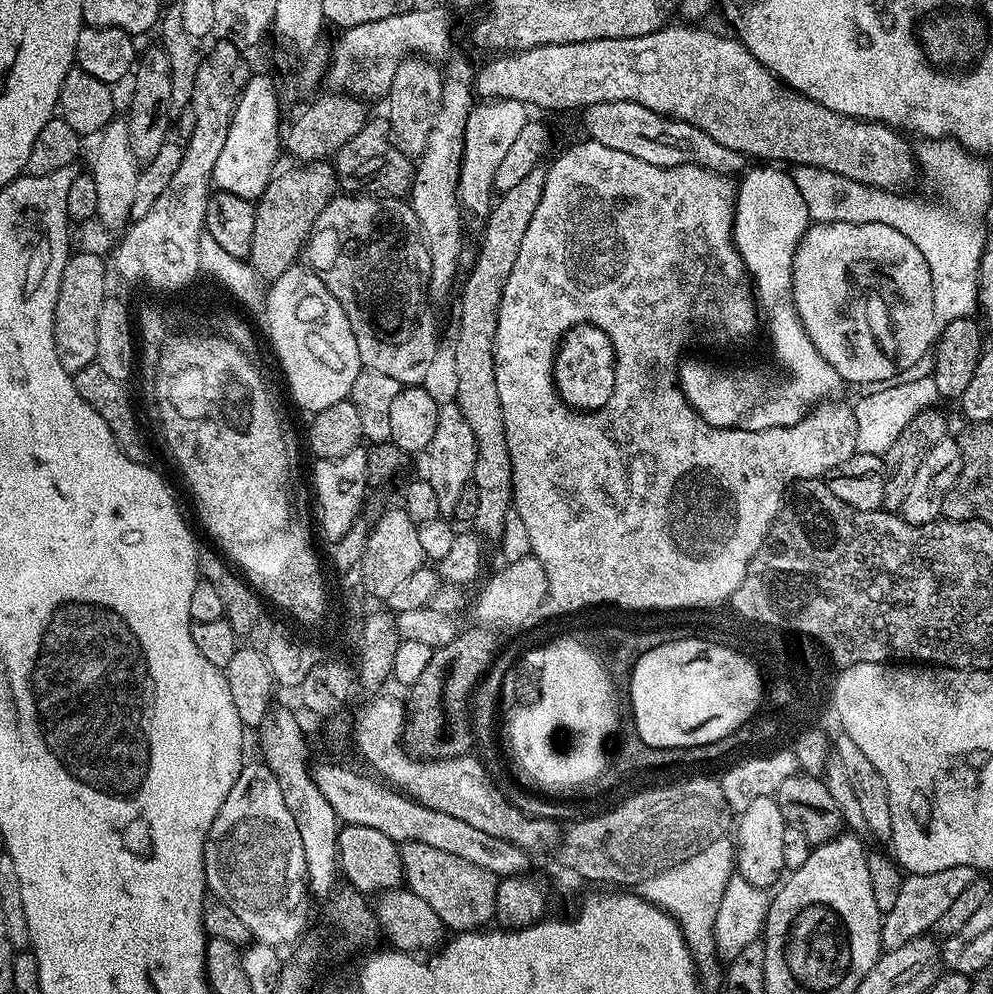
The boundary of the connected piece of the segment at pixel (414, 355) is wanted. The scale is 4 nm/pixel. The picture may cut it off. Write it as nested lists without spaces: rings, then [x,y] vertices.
[[[336,194],[314,222],[312,232],[309,233],[307,243],[304,245],[302,256],[307,267],[311,268],[312,273],[318,278],[322,278],[326,290],[330,290],[330,294],[334,294],[334,298],[338,298],[338,302],[350,322],[350,330],[354,330],[356,335],[361,365],[365,369],[373,368],[378,370],[378,374],[386,374],[390,378],[394,378],[401,386],[423,385],[425,383],[424,379],[428,376],[428,371],[432,368],[432,363],[436,360],[436,328],[432,325],[431,314],[427,312],[428,304],[430,305],[428,294],[430,254],[420,237],[418,218],[414,214],[411,203],[407,199],[394,196]]]

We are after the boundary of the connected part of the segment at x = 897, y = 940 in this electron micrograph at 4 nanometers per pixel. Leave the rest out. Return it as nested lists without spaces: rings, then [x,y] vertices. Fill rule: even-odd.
[[[950,866],[938,874],[907,875],[902,881],[898,892],[897,901],[881,921],[881,945],[885,949],[897,948],[905,945],[927,933],[935,927],[937,919],[946,912],[947,907],[966,890],[966,886],[976,879],[977,869],[968,866]]]

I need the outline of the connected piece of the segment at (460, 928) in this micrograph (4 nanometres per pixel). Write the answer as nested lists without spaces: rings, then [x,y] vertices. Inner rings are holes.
[[[426,842],[401,844],[400,861],[404,867],[404,884],[430,904],[430,910],[438,914],[445,929],[456,934],[480,930],[487,925],[484,924],[487,920],[495,917],[498,880],[482,866],[446,854],[446,850],[434,850],[434,846],[426,846]]]

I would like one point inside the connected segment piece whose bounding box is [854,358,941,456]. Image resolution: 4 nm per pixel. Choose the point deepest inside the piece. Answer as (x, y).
(882, 413)

